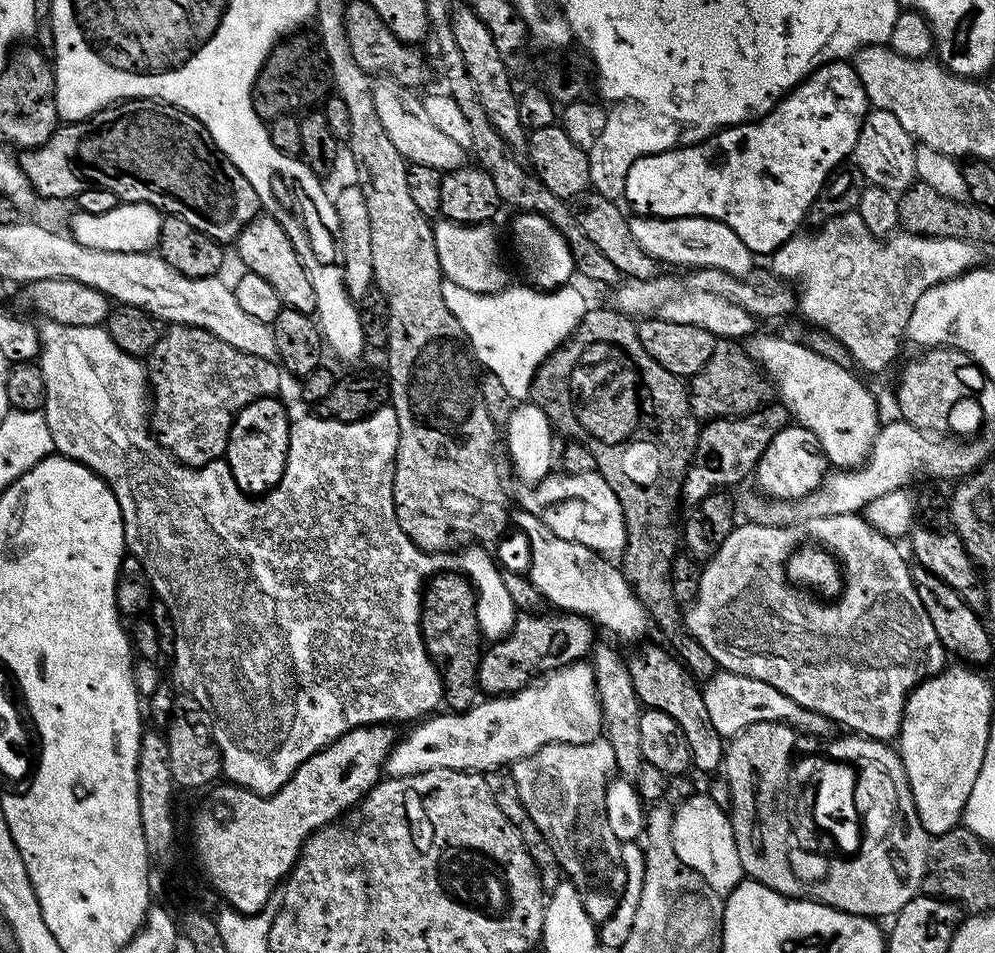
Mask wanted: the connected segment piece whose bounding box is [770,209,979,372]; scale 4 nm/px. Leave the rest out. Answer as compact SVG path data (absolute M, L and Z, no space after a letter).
M855 209L823 221L819 228L816 232L795 233L771 253L770 269L781 280L801 278L805 284L801 312L828 326L868 372L878 372L893 362L907 335L914 303L922 294L967 272L979 261L979 247L973 241L920 236L903 230L884 239L876 237Z

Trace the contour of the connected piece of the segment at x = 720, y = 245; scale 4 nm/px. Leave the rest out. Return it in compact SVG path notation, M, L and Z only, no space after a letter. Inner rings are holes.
M633 215L628 220L630 234L656 260L668 264L681 264L684 270L697 268L717 268L728 272L732 278L744 278L754 267L754 253L726 226L726 222L705 216L661 216ZM668 263L668 264L667 264Z

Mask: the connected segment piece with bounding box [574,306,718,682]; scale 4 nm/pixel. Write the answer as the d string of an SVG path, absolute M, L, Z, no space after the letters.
M589 307L584 313L579 326L576 328L574 338L577 343L585 343L587 340L605 340L614 345L618 345L632 360L635 365L641 387L646 393L647 399L650 398L650 404L658 424L658 434L662 437L662 445L658 445L650 440L641 442L639 448L635 448L632 442L622 445L618 442L602 442L600 446L595 445L593 452L595 454L595 469L606 480L606 484L610 486L610 490L614 490L614 494L618 498L618 502L622 506L625 514L625 530L627 532L627 547L622 553L622 572L627 576L629 583L632 585L636 596L644 604L647 609L651 623L660 627L660 632L664 635L663 643L678 657L681 664L692 673L693 676L701 681L707 682L716 675L718 665L716 659L710 654L710 650L706 650L706 646L702 646L702 642L698 642L698 638L694 638L694 634L690 634L688 622L685 613L682 611L682 604L672 597L672 563L676 560L676 547L679 549L682 544L682 536L678 531L678 520L676 524L676 503L681 503L680 494L681 481L677 480L660 480L660 478L668 473L677 478L687 475L688 467L692 464L693 458L696 456L697 444L700 441L701 423L699 417L694 415L692 408L692 399L689 387L685 379L665 370L650 354L646 353L646 348L641 342L637 332L637 323L627 314L620 310L609 308Z

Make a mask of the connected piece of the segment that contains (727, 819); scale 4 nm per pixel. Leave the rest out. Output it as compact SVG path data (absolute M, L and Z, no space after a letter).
M696 792L683 799L673 813L672 833L674 848L678 858L696 873L716 892L726 894L744 878L743 864L734 842L731 817L708 796Z

